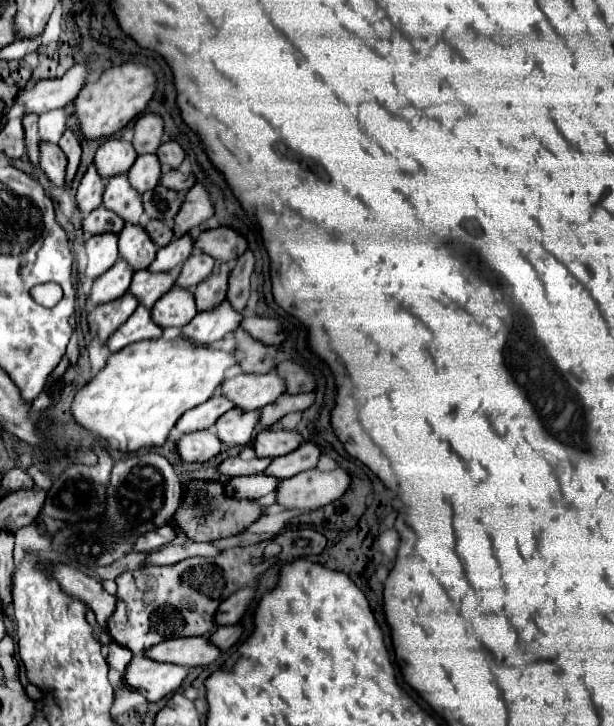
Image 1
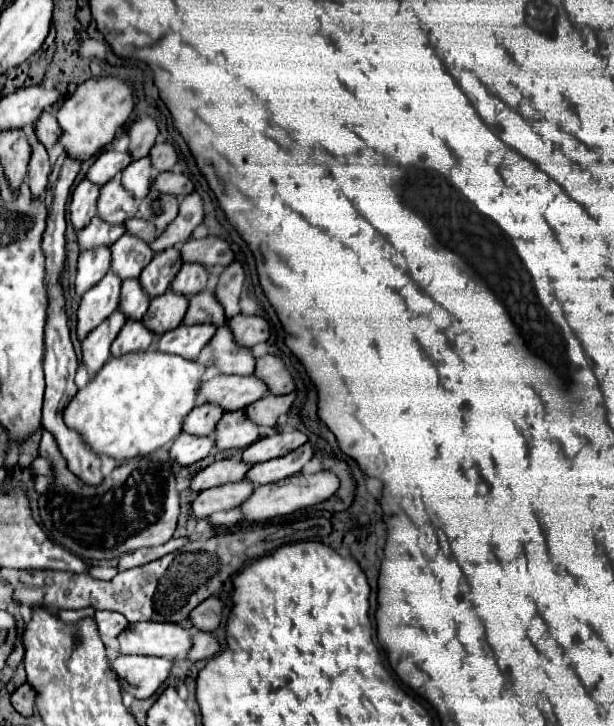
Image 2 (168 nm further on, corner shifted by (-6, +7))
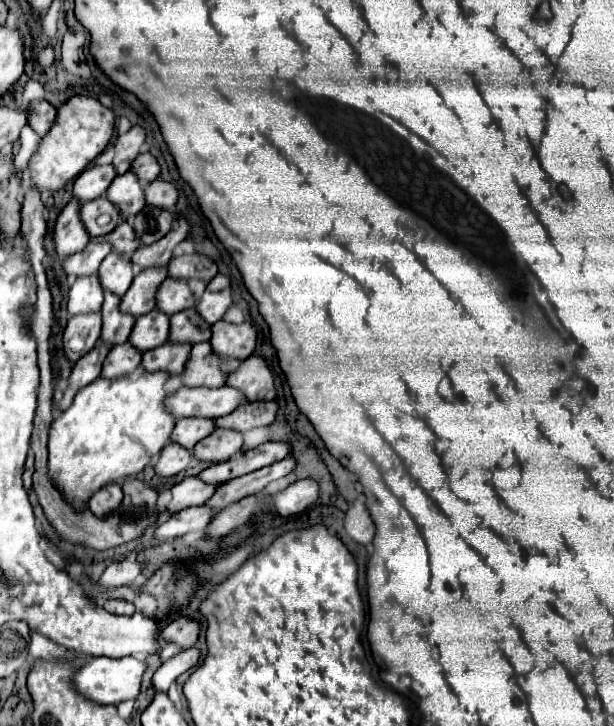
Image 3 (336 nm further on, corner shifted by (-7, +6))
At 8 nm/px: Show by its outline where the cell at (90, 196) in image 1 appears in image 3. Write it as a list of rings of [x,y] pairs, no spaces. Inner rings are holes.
[[[72,199],[56,221],[52,239],[54,239],[54,249],[60,259],[74,255],[76,251],[82,251],[90,241],[84,225],[80,221],[78,209],[80,209],[80,201]]]

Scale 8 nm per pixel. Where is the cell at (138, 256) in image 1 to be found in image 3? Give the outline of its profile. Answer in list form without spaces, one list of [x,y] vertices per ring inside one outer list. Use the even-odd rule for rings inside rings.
[[[112,251],[102,261],[102,265],[98,269],[98,279],[100,279],[100,285],[104,291],[110,291],[110,293],[122,297],[134,279],[134,265],[128,259],[124,259],[122,255]]]

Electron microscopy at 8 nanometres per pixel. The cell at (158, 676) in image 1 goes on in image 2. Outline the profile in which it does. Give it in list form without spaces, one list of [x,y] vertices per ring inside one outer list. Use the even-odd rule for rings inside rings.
[[[125,654],[111,662],[111,668],[117,672],[123,690],[129,688],[135,698],[149,698],[169,678],[173,662],[167,658]]]

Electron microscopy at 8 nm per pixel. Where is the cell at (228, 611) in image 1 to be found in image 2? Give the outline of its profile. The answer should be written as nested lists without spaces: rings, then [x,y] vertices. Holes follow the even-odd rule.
[[[211,596],[211,598],[207,598],[203,604],[199,604],[199,606],[191,612],[191,622],[193,622],[199,630],[213,632],[213,630],[219,628],[223,608],[225,608],[223,598],[221,598],[221,596]]]

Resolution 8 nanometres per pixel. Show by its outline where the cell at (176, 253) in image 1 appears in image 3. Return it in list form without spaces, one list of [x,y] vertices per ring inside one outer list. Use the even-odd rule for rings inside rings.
[[[164,267],[140,271],[134,277],[130,289],[124,293],[120,301],[120,309],[124,313],[130,313],[132,317],[140,317],[152,311],[156,307],[156,291],[166,277],[168,277],[168,271]]]

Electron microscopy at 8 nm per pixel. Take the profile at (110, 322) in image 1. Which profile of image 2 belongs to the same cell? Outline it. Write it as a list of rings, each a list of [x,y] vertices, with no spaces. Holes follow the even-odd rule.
[[[117,308],[111,316],[107,316],[99,324],[99,328],[91,330],[91,334],[81,342],[83,364],[89,368],[89,372],[97,372],[109,360],[111,356],[109,348],[125,322],[127,322],[127,316],[123,314],[123,310]]]

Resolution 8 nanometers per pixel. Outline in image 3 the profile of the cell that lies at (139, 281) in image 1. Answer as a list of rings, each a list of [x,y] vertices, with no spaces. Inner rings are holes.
[[[106,293],[104,295],[104,305],[102,305],[102,333],[100,333],[100,343],[106,343],[110,347],[126,343],[128,335],[134,327],[134,317],[124,315],[120,311],[120,297]]]

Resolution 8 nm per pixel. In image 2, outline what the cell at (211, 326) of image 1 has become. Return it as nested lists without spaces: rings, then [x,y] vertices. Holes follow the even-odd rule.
[[[181,324],[175,330],[169,330],[159,336],[157,350],[195,360],[199,356],[199,352],[203,350],[203,346],[209,344],[215,330],[217,330],[217,326],[211,326],[211,324],[195,324],[195,326]]]

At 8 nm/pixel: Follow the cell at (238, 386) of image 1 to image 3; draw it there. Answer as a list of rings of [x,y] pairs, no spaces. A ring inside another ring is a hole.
[[[180,387],[166,399],[168,413],[172,413],[176,419],[182,417],[208,417],[216,419],[222,415],[232,413],[240,403],[244,401],[244,395],[234,387]]]

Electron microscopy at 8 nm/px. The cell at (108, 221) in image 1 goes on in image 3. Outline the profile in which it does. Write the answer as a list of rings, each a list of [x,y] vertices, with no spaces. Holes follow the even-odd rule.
[[[88,243],[88,247],[76,255],[70,255],[62,261],[62,269],[66,275],[82,277],[82,275],[94,275],[102,263],[102,259],[110,253],[108,243]]]

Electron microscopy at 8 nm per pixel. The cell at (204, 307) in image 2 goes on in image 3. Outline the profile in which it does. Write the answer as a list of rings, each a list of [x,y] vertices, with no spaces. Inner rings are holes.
[[[196,309],[180,311],[170,317],[170,339],[172,343],[202,343],[212,335],[210,325],[196,313]]]

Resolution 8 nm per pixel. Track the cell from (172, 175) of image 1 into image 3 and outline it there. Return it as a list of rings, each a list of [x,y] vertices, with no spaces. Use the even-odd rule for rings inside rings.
[[[156,179],[144,187],[144,197],[146,197],[146,203],[152,207],[172,209],[178,201],[178,191],[172,183]]]

